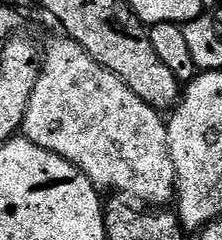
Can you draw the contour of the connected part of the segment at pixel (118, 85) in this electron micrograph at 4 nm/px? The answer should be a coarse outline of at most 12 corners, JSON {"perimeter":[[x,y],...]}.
{"perimeter":[[49,41],[22,135],[95,188],[170,205],[160,109]]}

